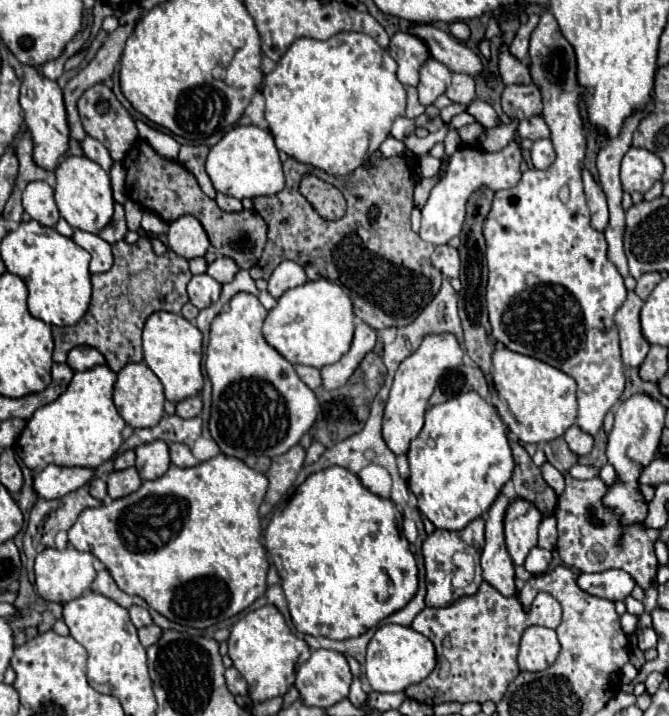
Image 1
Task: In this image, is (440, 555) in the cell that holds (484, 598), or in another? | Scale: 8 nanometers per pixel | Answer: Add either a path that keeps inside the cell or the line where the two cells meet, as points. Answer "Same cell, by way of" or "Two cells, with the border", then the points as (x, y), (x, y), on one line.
Two cells, with the border (426, 607), (447, 608), (456, 602), (458, 598), (475, 594), (483, 581)

